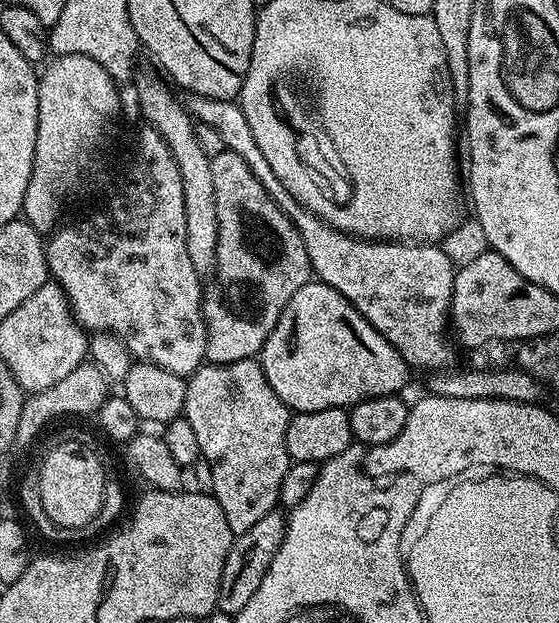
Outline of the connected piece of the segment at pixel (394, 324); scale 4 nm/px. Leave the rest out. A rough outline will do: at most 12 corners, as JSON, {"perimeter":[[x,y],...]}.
{"perimeter":[[189,101],[296,225],[311,272],[426,373],[453,368],[456,263],[357,239],[280,185],[237,102]]}

